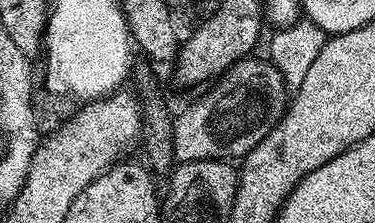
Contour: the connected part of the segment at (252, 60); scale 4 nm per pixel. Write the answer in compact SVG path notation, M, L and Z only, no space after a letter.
M253 55L234 63L211 86L213 89L205 97L198 98L189 109L175 114L172 123L172 155L177 162L243 159L259 141L266 139L266 135L284 116L290 100L290 90L278 67L268 59L259 61L258 58L259 56Z

